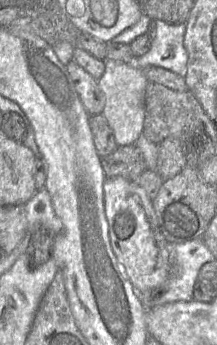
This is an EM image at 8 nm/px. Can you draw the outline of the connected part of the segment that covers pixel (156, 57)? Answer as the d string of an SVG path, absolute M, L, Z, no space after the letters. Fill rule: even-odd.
M159 19L155 20L154 23L155 30L150 32L151 47L144 55L134 58L134 64L139 68L145 68L147 66L162 67L185 77L188 54L183 40L186 23L169 24Z

